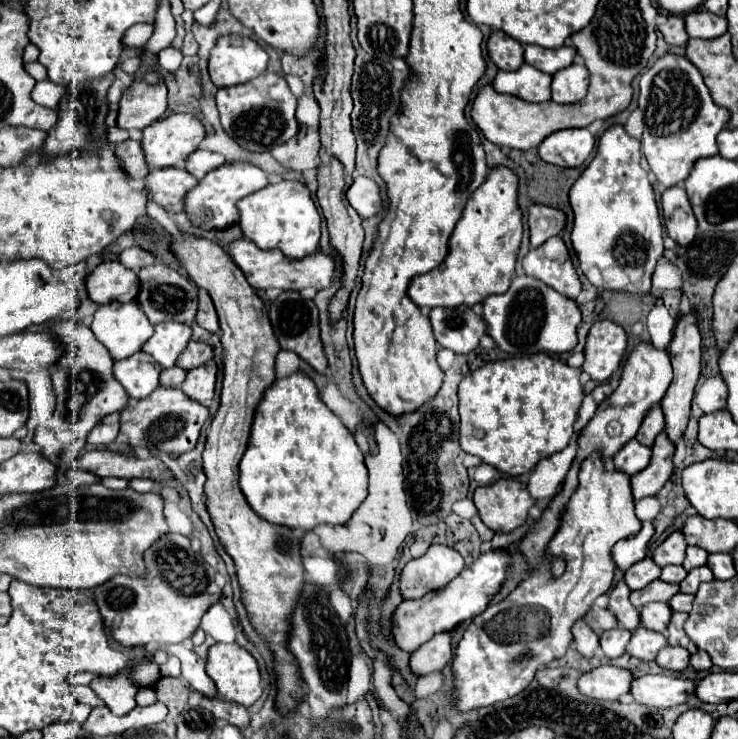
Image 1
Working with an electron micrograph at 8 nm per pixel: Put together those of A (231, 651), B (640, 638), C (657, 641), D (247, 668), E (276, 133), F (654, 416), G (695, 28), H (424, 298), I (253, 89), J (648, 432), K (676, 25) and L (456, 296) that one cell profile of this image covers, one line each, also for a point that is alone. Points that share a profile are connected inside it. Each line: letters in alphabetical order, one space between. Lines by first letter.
A D
B C
E I
F J
G
H L
K

